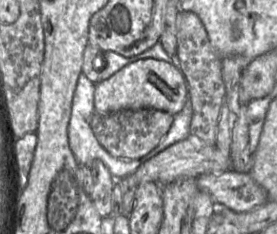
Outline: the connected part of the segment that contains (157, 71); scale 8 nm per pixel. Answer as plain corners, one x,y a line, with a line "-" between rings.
153,58
132,62
108,79
95,84
94,108
96,113
152,108
176,115
183,110
188,100
188,86
180,69
170,62

